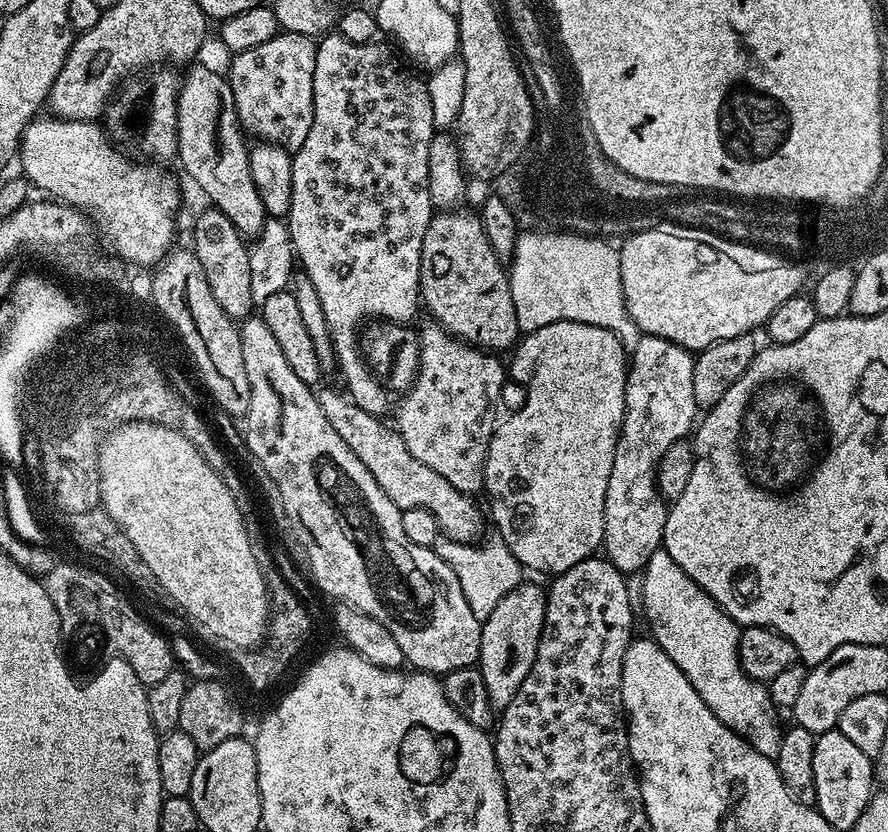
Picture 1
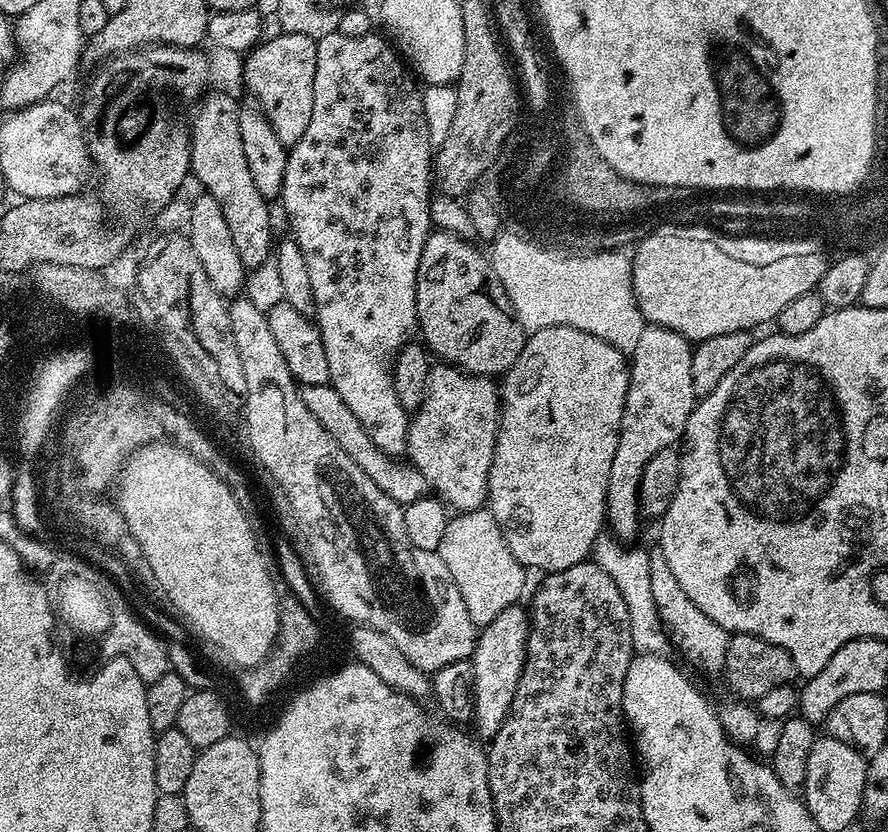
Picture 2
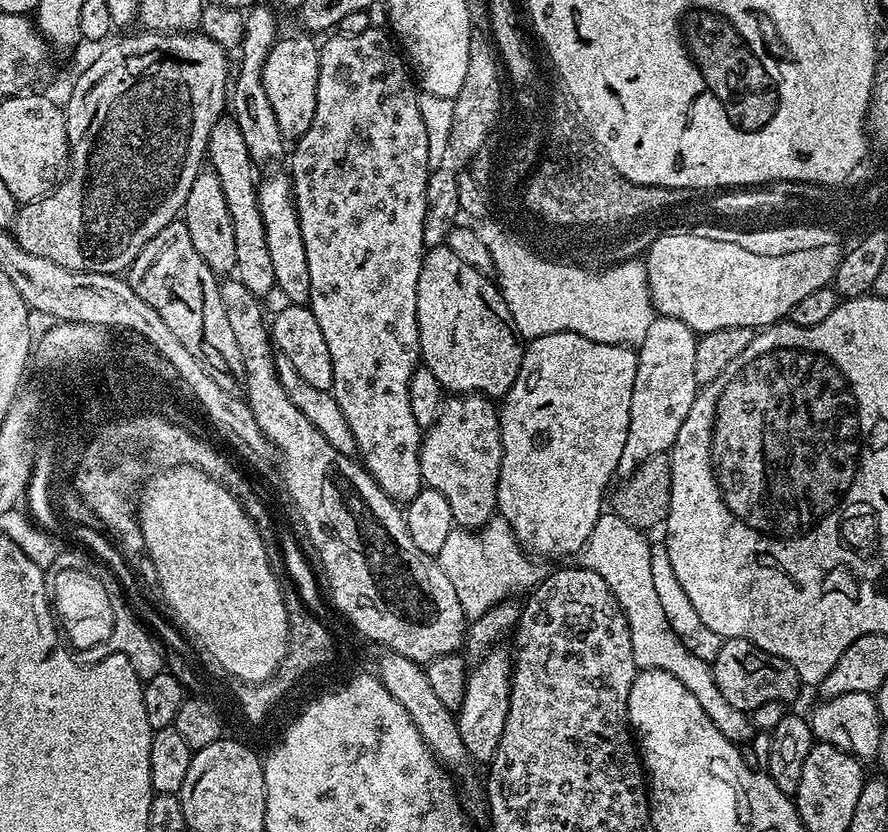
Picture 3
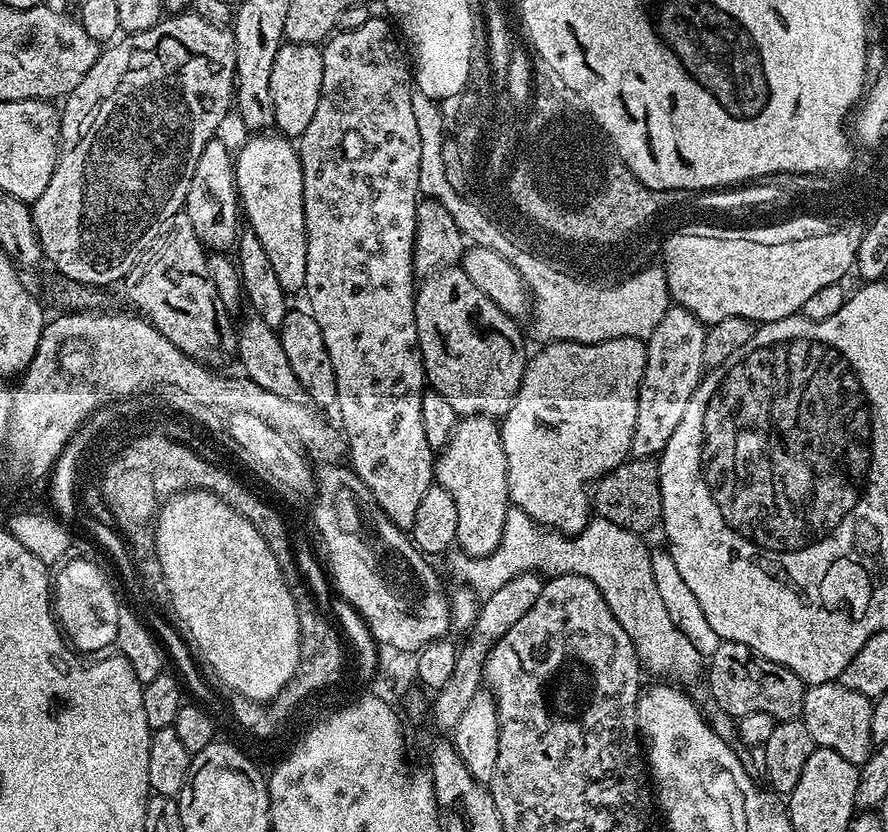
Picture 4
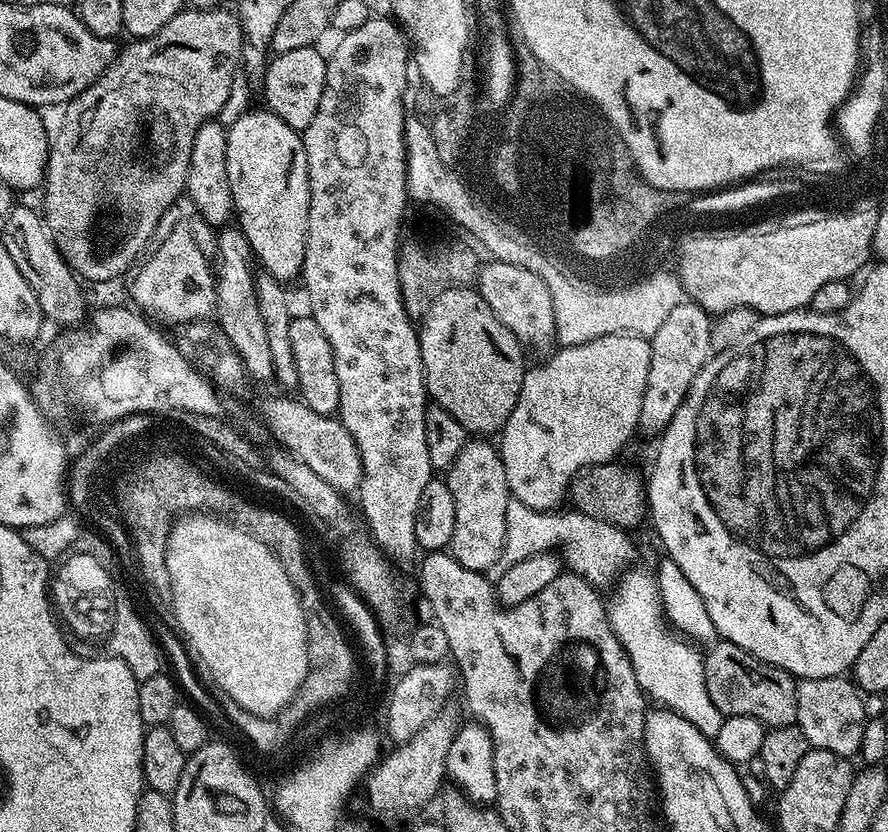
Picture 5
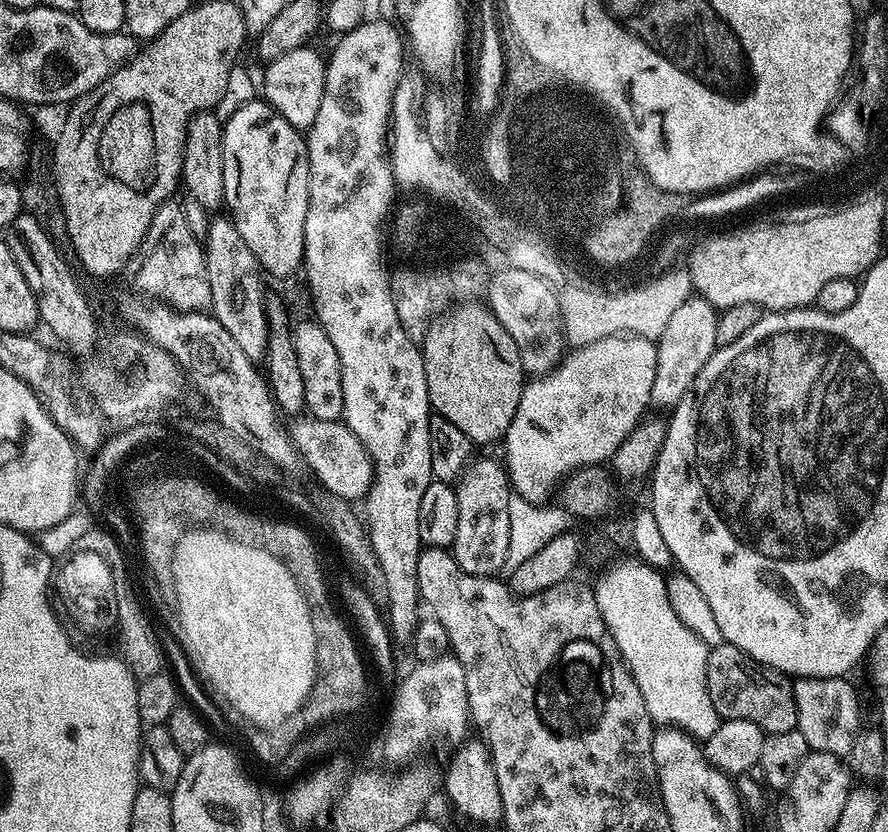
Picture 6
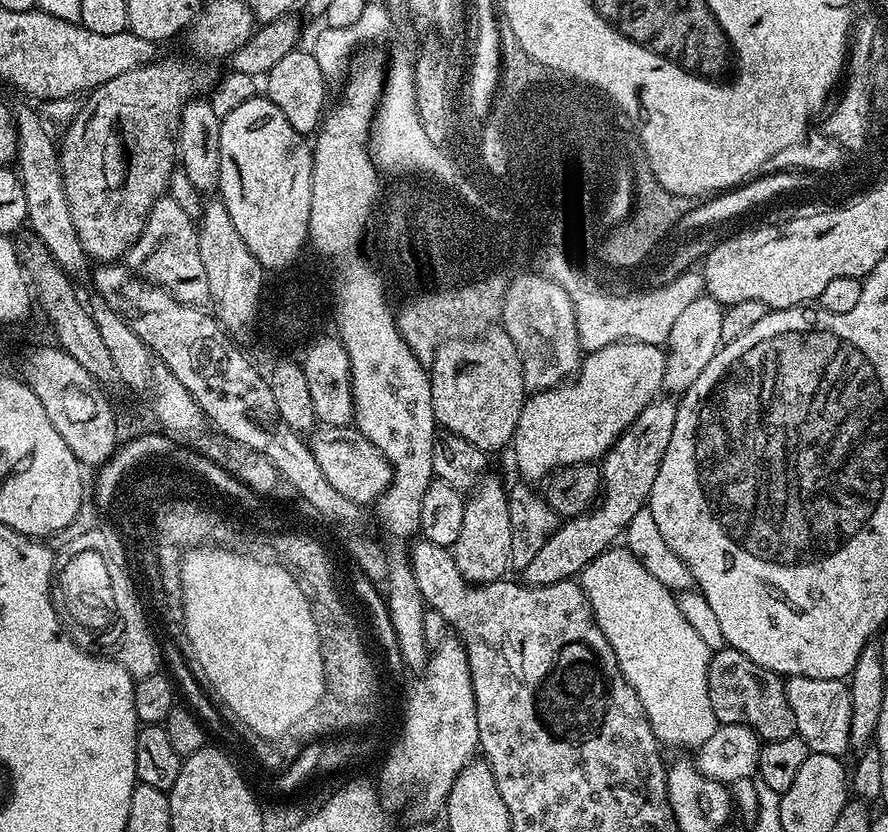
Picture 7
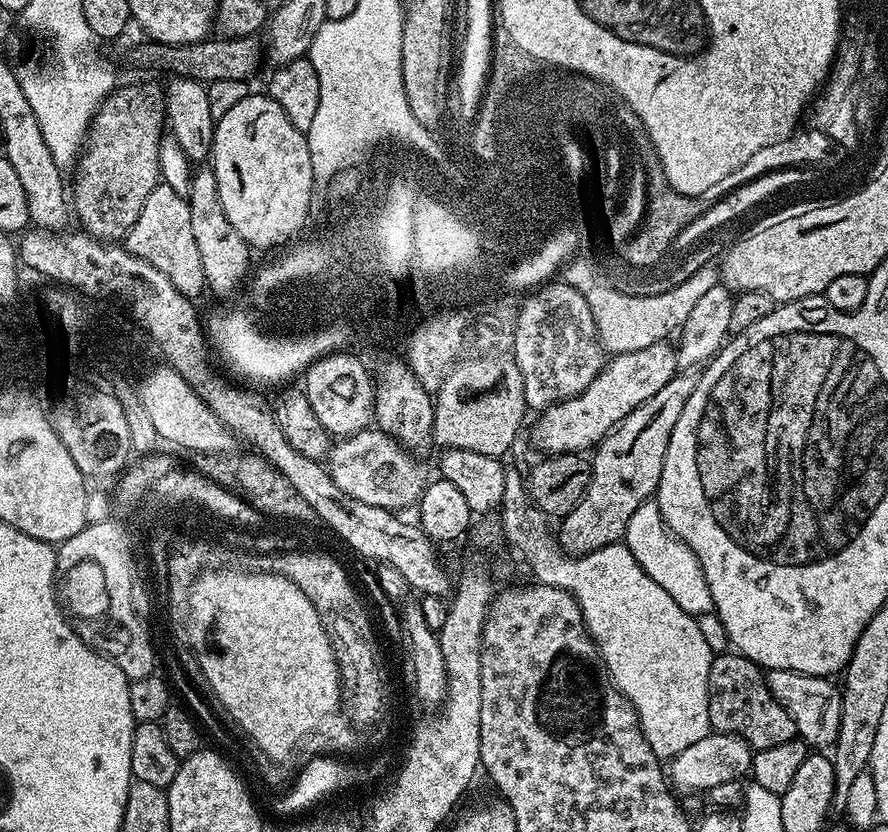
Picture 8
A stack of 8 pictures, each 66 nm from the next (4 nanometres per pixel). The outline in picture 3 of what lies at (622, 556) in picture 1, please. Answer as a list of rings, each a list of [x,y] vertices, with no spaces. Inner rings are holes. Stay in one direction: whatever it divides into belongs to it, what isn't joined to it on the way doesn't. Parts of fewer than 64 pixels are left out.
[[[657,315],[650,322],[650,331],[638,346],[636,352],[636,373],[634,374],[634,394],[630,394],[630,430],[626,430],[626,447],[622,458],[618,458],[617,473],[626,478],[646,458],[654,454],[665,454],[671,449],[694,398],[698,385],[694,378],[694,350],[697,333],[686,322],[678,318]]]

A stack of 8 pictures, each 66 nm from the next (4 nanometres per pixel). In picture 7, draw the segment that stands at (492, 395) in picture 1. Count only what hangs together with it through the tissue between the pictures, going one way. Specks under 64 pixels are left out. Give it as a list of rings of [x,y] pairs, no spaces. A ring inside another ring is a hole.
[[[481,479],[478,487],[465,499],[462,534],[450,549],[462,579],[469,585],[489,584],[509,575],[512,559],[510,506],[505,485],[496,480]]]

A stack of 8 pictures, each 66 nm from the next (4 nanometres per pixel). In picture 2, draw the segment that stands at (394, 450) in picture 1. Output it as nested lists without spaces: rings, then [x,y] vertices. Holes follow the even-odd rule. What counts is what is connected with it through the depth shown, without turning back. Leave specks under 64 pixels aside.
[[[302,384],[299,385],[299,390],[302,402],[306,402],[306,410],[310,410],[310,414],[314,414],[318,422],[322,422],[326,434],[330,434],[330,438],[334,438],[334,442],[338,442],[338,446],[342,446],[342,450],[346,450],[346,454],[350,454],[350,458],[354,458],[354,462],[362,466],[362,470],[371,478],[374,486],[378,486],[378,490],[386,493],[394,503],[401,506],[409,504],[422,498],[429,491],[428,483],[422,478],[419,470],[412,467],[411,463],[390,457],[382,450],[378,450],[378,446],[374,446],[370,434],[366,434],[362,422],[354,418],[350,406],[346,406],[346,402],[338,398],[338,390],[334,390],[328,384],[322,386]]]

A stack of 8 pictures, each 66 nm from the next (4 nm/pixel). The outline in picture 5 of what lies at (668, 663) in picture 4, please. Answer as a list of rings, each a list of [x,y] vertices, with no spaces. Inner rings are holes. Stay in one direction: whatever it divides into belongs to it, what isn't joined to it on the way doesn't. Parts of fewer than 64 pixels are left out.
[[[509,499],[506,506],[506,542],[500,555],[500,564],[507,566],[530,558],[530,554],[542,554],[564,547],[563,563],[573,575],[582,576],[595,588],[609,586],[623,573],[636,556],[636,548],[625,529],[607,524],[575,510],[539,512],[522,502]]]

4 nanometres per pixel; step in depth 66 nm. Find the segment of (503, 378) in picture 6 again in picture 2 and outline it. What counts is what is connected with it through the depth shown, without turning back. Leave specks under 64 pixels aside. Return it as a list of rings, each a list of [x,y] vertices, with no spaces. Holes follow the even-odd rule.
[[[443,230],[429,231],[426,242],[422,246],[422,258],[418,262],[418,278],[416,279],[416,323],[419,335],[433,357],[443,363],[451,364],[469,372],[471,376],[489,378],[503,377],[518,362],[518,354],[522,354],[522,346],[526,339],[524,327],[516,317],[517,309],[514,301],[502,290],[502,282],[498,282],[498,274],[492,269],[491,259],[484,256],[468,244],[465,237],[456,236]]]

